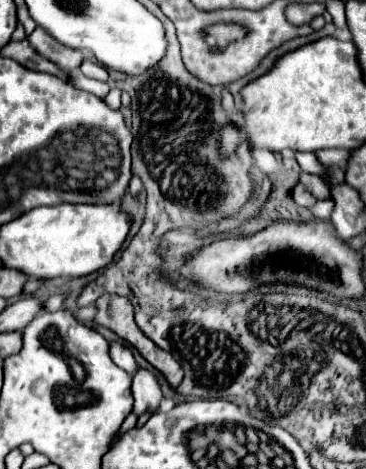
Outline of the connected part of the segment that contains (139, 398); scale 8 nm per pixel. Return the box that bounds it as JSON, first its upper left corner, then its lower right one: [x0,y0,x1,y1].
[132,367,162,415]

